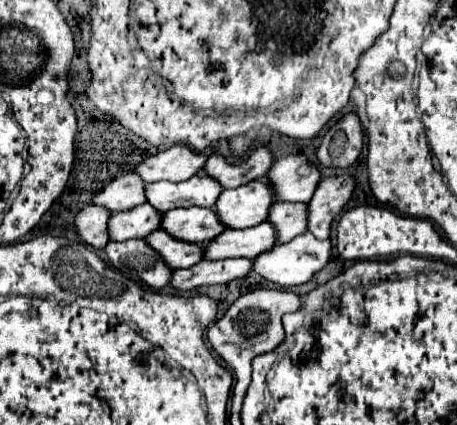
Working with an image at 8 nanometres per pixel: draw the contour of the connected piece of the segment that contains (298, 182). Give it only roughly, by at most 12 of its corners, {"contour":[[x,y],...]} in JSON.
{"contour":[[305,155],[271,165],[267,183],[277,201],[307,203],[319,169]]}

